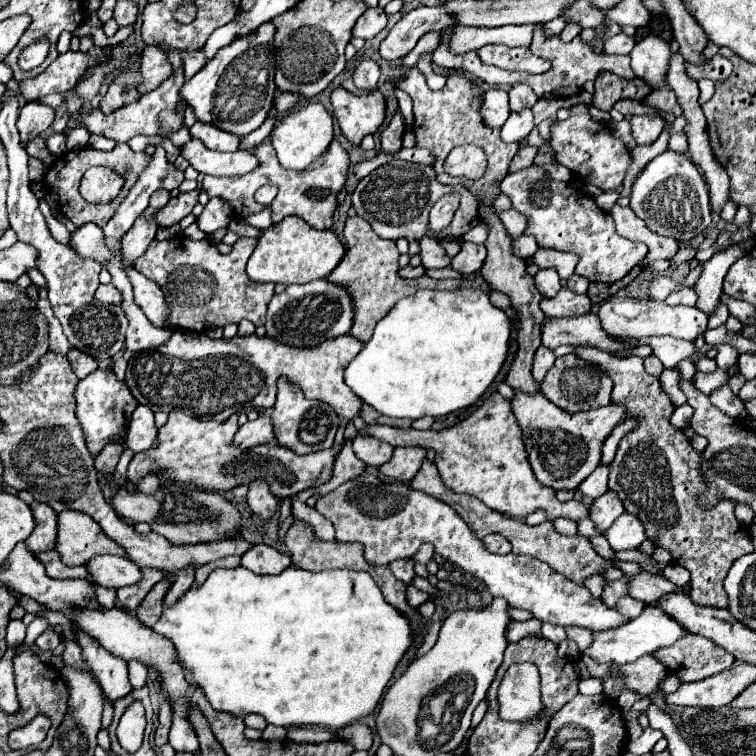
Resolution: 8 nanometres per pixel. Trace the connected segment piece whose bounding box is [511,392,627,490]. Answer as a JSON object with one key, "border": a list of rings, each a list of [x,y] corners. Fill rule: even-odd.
{"border":[[[515,392],[511,406],[523,430],[529,462],[533,464],[533,474],[543,486],[549,486],[553,490],[575,490],[579,482],[599,466],[603,440],[627,416],[627,408],[617,402],[611,402],[605,408],[571,414],[549,402],[543,394],[531,396],[525,392]]]}

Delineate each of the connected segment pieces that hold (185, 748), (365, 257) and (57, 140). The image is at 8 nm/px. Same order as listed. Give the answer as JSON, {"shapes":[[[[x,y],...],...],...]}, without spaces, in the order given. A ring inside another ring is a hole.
{"shapes":[[[[173,708],[169,744],[177,752],[193,752],[199,748],[199,740],[193,732],[193,726],[189,726],[189,718],[187,718],[185,708]]],[[[357,216],[347,218],[345,228],[343,228],[343,238],[347,244],[347,252],[341,264],[337,264],[337,268],[325,278],[349,292],[353,300],[353,312],[355,312],[349,334],[361,342],[371,340],[375,324],[381,318],[385,318],[385,314],[389,314],[389,310],[397,304],[397,300],[409,294],[415,294],[417,290],[423,290],[423,288],[457,290],[461,286],[459,280],[433,280],[427,274],[423,274],[421,278],[413,278],[413,280],[401,278],[399,276],[399,250],[395,248],[395,242],[379,238],[363,218],[357,218]]],[[[51,134],[47,138],[47,148],[55,154],[55,156],[63,156],[65,152],[68,152],[65,148],[65,134]]]]}

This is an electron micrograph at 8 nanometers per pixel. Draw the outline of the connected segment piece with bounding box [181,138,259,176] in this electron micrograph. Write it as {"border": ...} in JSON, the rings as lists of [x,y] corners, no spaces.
{"border":[[[193,138],[189,144],[181,148],[181,154],[189,160],[189,164],[201,174],[213,176],[241,176],[257,168],[259,160],[247,150],[237,152],[213,152],[203,146],[201,140]]]}

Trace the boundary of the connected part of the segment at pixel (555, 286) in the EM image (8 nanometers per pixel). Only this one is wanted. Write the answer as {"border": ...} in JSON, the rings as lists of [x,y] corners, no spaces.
{"border":[[[545,268],[545,270],[539,270],[537,276],[535,276],[535,286],[537,290],[543,294],[543,296],[555,296],[561,288],[561,278],[557,274],[557,270],[553,268]]]}

